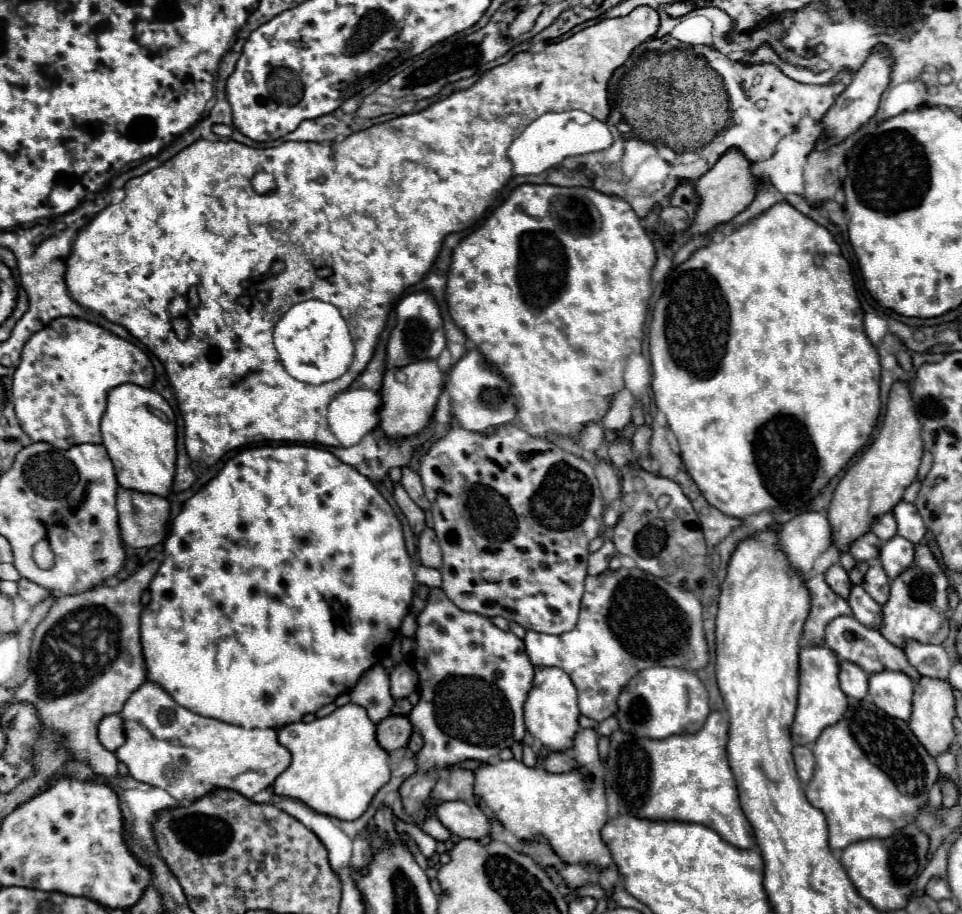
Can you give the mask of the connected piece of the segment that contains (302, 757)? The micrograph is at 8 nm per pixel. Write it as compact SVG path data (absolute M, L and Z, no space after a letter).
M348 703L328 717L284 725L278 741L292 753L292 763L274 781L274 793L302 801L316 813L354 821L390 779L388 753L378 745L376 725L360 705Z

